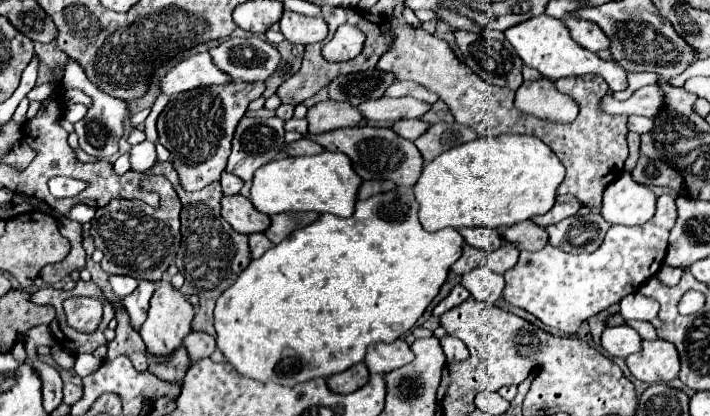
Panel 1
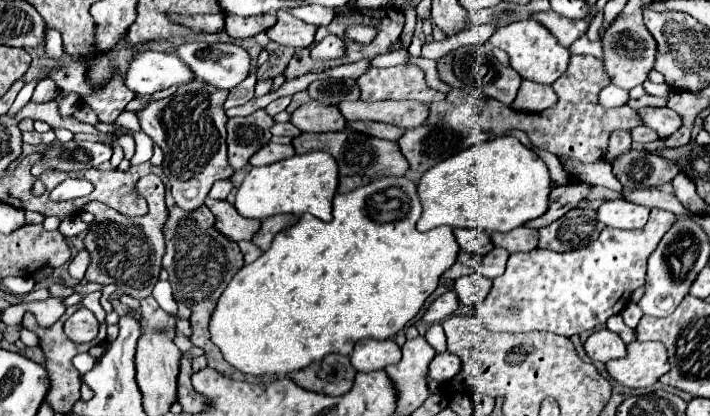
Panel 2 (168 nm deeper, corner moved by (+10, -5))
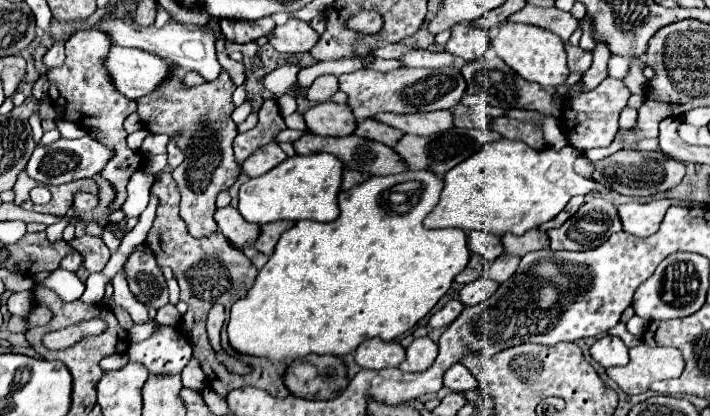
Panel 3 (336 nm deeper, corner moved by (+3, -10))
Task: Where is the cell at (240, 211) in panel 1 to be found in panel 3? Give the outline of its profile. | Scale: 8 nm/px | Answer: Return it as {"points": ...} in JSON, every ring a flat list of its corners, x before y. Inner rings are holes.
{"points":[[225,206,225,208,217,208,215,212,215,222,219,226,219,232,229,240,231,246,235,246,237,250,243,250,247,246,253,246,255,240,259,238,261,226,259,224,251,224,247,222,237,208]]}

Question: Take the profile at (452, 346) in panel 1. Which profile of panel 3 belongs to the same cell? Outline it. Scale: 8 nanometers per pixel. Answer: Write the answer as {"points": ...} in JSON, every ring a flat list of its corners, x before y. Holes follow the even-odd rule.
{"points":[[455,364,447,370,447,374,443,378,443,386,453,392,465,392,465,390,475,390,477,382,463,364]]}

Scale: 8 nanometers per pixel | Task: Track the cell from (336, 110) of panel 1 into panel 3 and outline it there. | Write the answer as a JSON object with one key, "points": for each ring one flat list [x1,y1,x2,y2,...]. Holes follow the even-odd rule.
{"points":[[321,102,305,114,307,130,319,136,347,136,357,128,357,120,347,104]]}

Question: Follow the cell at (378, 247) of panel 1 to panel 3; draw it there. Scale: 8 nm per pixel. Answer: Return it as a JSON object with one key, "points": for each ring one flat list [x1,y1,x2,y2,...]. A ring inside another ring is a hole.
{"points":[[407,170,401,174,389,174,389,176,369,176,367,182,351,188,351,190,341,191,338,196,338,205,340,209,339,218,333,222,311,222,311,220,301,220,295,222,295,226,287,232,283,232,283,236,277,242,275,252,269,256,269,262,259,270,257,280,253,284,253,288,249,290,249,294,241,300,237,300,237,304,233,304,231,308,231,318,227,324,227,334,229,334,229,342,231,346,239,352,239,354,251,354,251,356,265,356,271,362,277,360,297,360,297,358,305,358,307,354,335,354,335,356,345,356,355,352,355,348,367,338,381,338,381,340,395,340,399,338,403,332,407,332,409,328,413,328,435,304,437,300,451,288,455,276,467,266,469,262,469,246,467,246,467,236,463,230,459,228,445,228,445,230,427,230,423,226,423,218,437,206,441,190,443,190,443,178,435,176,435,172,427,172,427,170],[407,182,407,192,399,192,399,186]]}

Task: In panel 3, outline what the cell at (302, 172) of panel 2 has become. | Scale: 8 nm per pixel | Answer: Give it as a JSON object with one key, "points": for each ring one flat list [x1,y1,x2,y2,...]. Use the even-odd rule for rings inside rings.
{"points":[[311,154,285,158,277,168,259,178,249,178,239,190,239,212,247,222,259,226,277,220,317,220,333,222,339,216,337,194,341,186,343,162,331,154]]}

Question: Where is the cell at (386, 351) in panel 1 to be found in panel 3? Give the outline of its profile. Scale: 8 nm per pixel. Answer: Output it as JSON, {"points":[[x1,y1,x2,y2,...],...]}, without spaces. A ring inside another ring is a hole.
{"points":[[369,338,355,350,355,362,361,368,369,370,397,368,403,360,405,350,399,342,383,342,379,338]]}

